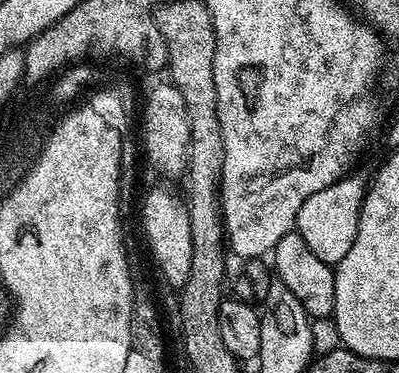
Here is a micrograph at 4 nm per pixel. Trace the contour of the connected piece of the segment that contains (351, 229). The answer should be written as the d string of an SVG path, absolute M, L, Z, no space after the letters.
M349 172L331 186L312 195L298 211L295 230L317 258L332 266L339 264L355 241L360 210L371 180L368 172Z

